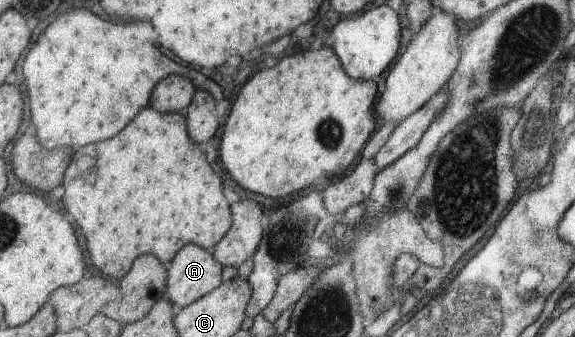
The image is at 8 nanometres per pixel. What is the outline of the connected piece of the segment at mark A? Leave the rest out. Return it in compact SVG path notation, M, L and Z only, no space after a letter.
M195 244L181 246L167 267L167 280L165 282L165 298L175 309L184 308L214 290L222 284L221 272L223 267L212 256L211 250L204 250Z

